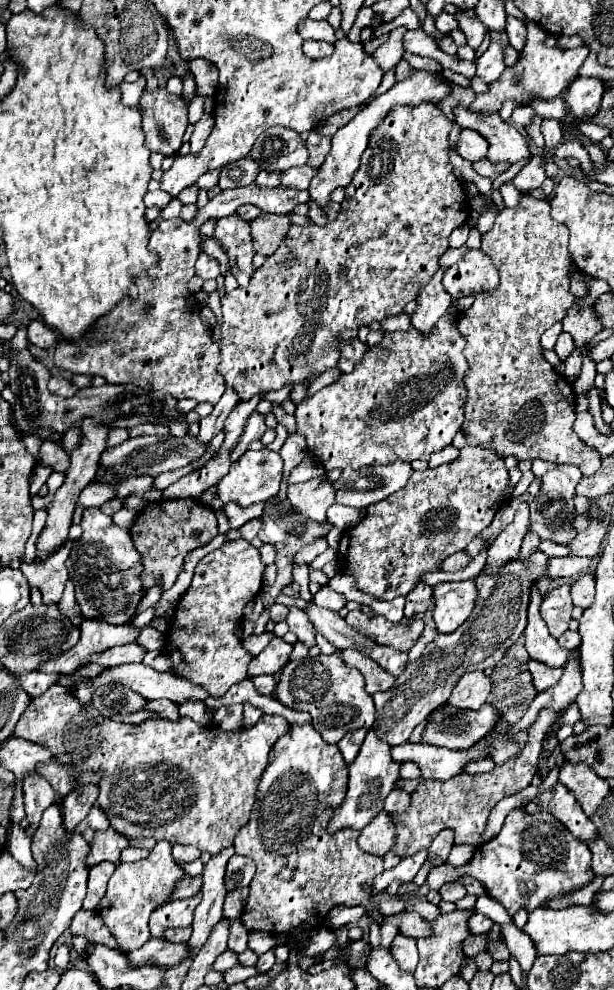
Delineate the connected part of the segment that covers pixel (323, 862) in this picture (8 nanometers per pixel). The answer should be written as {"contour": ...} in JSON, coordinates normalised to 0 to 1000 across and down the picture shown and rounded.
{"contour":[[[472,732],[472,738],[446,751],[436,763],[436,775],[430,777],[430,783],[420,791],[417,811],[407,829],[397,833],[397,837],[388,839],[381,847],[384,862],[410,866],[420,876],[407,894],[404,910],[391,926],[404,942],[472,942],[489,932],[518,936],[528,932],[534,920],[547,914],[590,914],[606,920],[609,908],[603,904],[603,898],[609,886],[625,880],[622,868],[593,862],[583,856],[583,839],[557,837],[544,843],[531,839],[541,817],[547,817],[557,811],[564,795],[567,773],[557,767],[550,753],[531,751],[508,732]]]}

